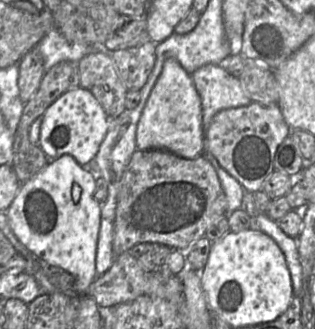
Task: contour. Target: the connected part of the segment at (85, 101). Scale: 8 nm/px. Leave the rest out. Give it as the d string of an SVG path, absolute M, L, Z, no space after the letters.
M79 86L62 94L42 116L39 147L50 160L71 155L80 165L94 160L109 128L110 117L95 96Z

